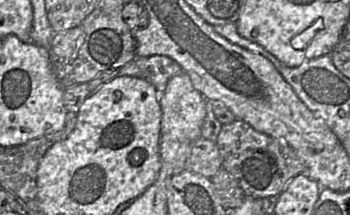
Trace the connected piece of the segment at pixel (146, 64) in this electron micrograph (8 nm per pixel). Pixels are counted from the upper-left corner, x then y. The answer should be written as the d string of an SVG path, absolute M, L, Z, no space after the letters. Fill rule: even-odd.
M165 55L136 57L124 65L124 71L126 76L148 80L159 94L165 91L171 77L184 72L176 61Z

